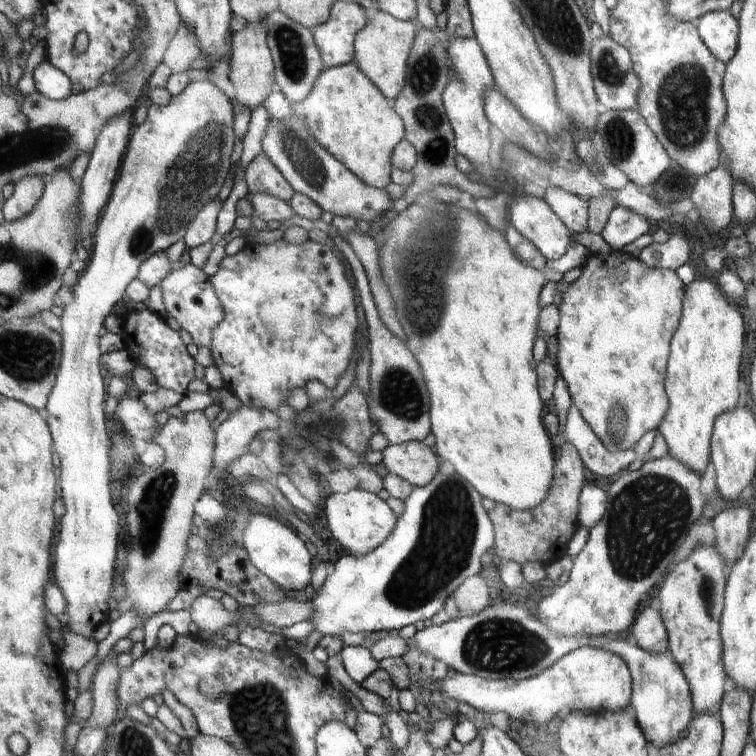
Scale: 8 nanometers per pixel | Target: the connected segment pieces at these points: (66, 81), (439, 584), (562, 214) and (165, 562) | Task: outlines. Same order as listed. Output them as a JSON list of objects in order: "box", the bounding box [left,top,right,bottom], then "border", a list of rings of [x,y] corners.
[{"box":[34,58,72,100],"border":[[[48,58],[34,72],[36,88],[48,98],[64,100],[72,96],[72,79]]]},{"box":[308,471,495,639],"border":[[[443,471],[436,474],[430,485],[424,488],[415,486],[411,496],[403,502],[404,512],[382,546],[360,557],[342,556],[335,562],[332,574],[310,600],[312,616],[308,622],[312,622],[312,632],[340,639],[347,632],[366,635],[380,630],[400,630],[408,624],[420,626],[444,608],[446,599],[468,577],[482,570],[482,554],[492,548],[495,532],[492,532],[491,518],[482,506],[482,496],[470,486],[470,482],[466,482],[457,472],[447,475]]]},{"box":[543,186,589,233],"border":[[[552,186],[546,189],[543,200],[548,202],[548,206],[559,215],[560,220],[567,225],[571,233],[587,230],[589,219],[587,200],[570,194],[570,191],[565,188],[552,188]]]},{"box":[122,411,215,620],"border":[[[190,411],[183,418],[170,416],[154,436],[154,442],[164,448],[164,464],[132,478],[123,492],[132,546],[126,554],[128,566],[122,578],[126,595],[132,600],[132,609],[142,620],[175,606],[172,598],[178,594],[180,586],[178,570],[186,558],[194,506],[204,492],[206,478],[212,470],[212,456],[215,456],[214,434],[204,412]]]}]

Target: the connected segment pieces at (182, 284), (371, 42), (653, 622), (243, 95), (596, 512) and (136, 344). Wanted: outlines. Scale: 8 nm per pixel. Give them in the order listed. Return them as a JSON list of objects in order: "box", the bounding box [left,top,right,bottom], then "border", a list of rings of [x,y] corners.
[{"box":[159,263,224,348],"border":[[[192,263],[185,266],[182,264],[180,268],[165,276],[159,285],[167,314],[175,318],[180,327],[190,334],[192,344],[198,348],[208,348],[212,342],[214,328],[218,328],[224,317],[221,302],[212,288],[211,277]]]},{"box":[354,11,418,100],"border":[[[378,11],[372,22],[368,22],[368,26],[364,26],[364,29],[356,34],[354,62],[389,100],[400,96],[404,88],[406,60],[408,52],[412,50],[414,32],[418,32],[418,25],[417,20],[400,20],[387,12]]]},{"box":[632,606,669,654],"border":[[[648,606],[640,612],[633,626],[632,638],[636,638],[642,650],[652,654],[664,654],[669,651],[668,633],[660,612]]]},{"box":[228,24,277,112],"border":[[[248,24],[236,32],[235,38],[232,40],[232,58],[230,58],[229,67],[228,78],[234,84],[236,102],[250,108],[250,112],[256,110],[260,104],[262,105],[268,96],[277,89],[274,56],[271,54],[266,30],[262,24]]]},{"box":[578,484,607,530],"border":[[[585,484],[579,494],[580,508],[578,510],[579,528],[590,530],[602,518],[607,505],[606,492],[594,484]]]},{"box":[121,308,194,395],"border":[[[144,308],[144,310],[128,310],[123,318],[121,338],[136,365],[148,368],[159,387],[163,386],[184,395],[190,380],[194,378],[194,360],[188,354],[186,344],[182,342],[178,332],[166,326],[158,318],[157,313],[154,314]]]}]

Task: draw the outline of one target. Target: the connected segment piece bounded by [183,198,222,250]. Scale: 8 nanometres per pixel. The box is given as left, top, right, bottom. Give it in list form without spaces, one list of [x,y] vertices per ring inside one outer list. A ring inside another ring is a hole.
[[[214,198],[214,200],[207,206],[204,206],[204,209],[195,217],[195,220],[191,222],[191,226],[183,238],[188,250],[210,241],[216,230],[216,220],[218,218],[218,212],[220,212],[221,209],[222,202],[220,198]]]

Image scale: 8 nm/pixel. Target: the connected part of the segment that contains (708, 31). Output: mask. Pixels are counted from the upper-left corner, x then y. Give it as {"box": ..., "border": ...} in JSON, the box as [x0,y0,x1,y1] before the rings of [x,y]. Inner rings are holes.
{"box":[699,9,739,62],"border":[[[730,9],[708,12],[699,18],[699,35],[720,62],[732,61],[739,44],[739,21]]]}

